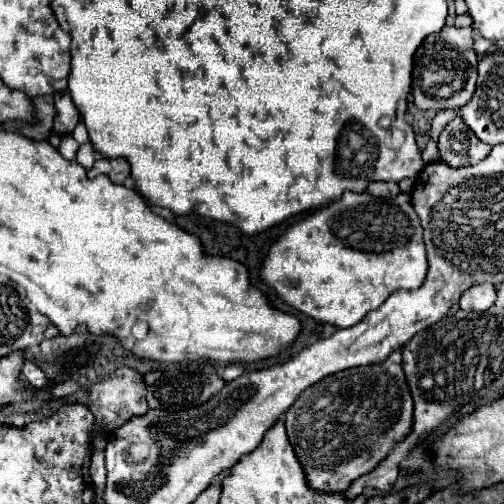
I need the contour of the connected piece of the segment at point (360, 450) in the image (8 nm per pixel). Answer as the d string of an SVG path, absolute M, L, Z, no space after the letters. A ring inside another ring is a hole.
M398 350L392 352L382 364L342 370L322 382L316 382L312 388L306 388L304 394L300 394L300 400L296 400L296 404L284 414L284 420L290 444L294 446L296 456L302 460L312 488L336 492L346 490L356 478L372 472L388 456L396 442L410 432L412 410L412 396L402 372L402 354Z

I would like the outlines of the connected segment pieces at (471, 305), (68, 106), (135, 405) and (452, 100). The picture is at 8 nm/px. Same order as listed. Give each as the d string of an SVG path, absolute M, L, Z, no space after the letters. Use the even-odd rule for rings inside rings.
M476 284L460 298L460 308L466 312L486 312L496 302L496 288L492 284Z
M60 92L54 96L56 118L54 118L54 134L70 134L80 120L80 114L68 92Z
M120 366L110 378L92 386L88 406L94 412L96 428L106 426L112 432L132 416L148 410L146 384L132 368Z
M444 26L444 30L430 34L416 50L412 72L412 96L420 110L460 110L476 90L478 78L478 54L474 52L472 28Z

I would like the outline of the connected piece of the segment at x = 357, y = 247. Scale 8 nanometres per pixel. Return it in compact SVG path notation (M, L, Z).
M344 192L340 202L316 208L302 222L292 224L272 244L260 270L262 280L274 288L282 300L314 320L334 324L336 328L350 328L358 324L370 310L378 310L378 306L384 304L386 298L396 290L420 288L426 280L426 274L428 260L422 226L410 196L398 194L392 198L376 198L368 192Z

